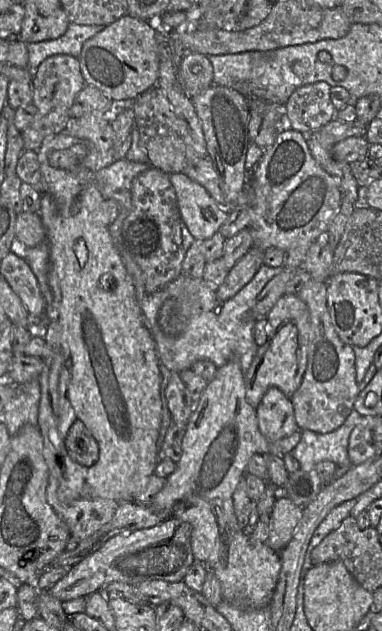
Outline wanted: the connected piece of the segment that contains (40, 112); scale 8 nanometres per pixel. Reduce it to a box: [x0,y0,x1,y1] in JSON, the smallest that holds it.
[21,54,84,151]

